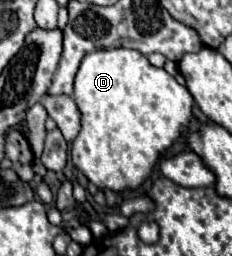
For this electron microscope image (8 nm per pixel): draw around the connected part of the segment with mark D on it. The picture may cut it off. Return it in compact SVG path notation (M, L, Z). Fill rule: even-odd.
M121 47L121 49L103 49L103 51L95 51L95 53L85 55L85 59L81 61L81 67L79 67L79 71L77 71L77 77L75 77L75 93L73 93L73 99L75 99L75 103L77 103L77 107L79 107L79 111L81 111L81 115L83 115L83 119L81 119L83 127L81 127L81 133L77 135L77 139L75 139L73 145L71 145L71 159L73 159L75 167L77 167L91 183L95 183L95 185L99 187L99 193L101 193L103 189L111 189L111 191L115 191L115 193L123 193L123 191L141 187L141 185L149 179L149 175L153 173L153 167L155 167L155 163L159 161L161 153L165 153L165 151L181 137L181 133L189 127L189 121L191 121L191 115L193 115L193 103L195 103L195 101L193 101L193 95L189 93L189 89L183 87L183 85L179 85L179 83L175 81L175 77L171 77L165 69L153 67L153 65L147 61L147 57L145 57L143 53L139 53L139 51L135 51L135 49L123 49L123 47Z

